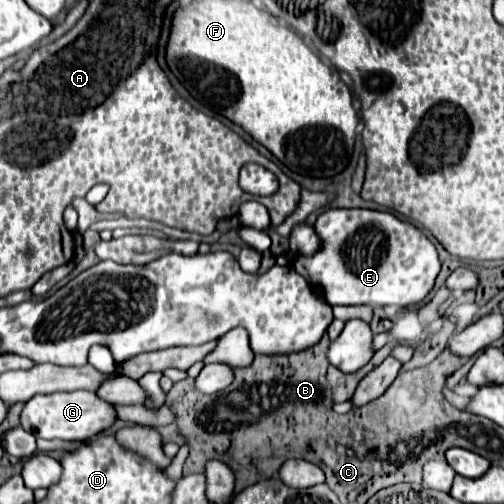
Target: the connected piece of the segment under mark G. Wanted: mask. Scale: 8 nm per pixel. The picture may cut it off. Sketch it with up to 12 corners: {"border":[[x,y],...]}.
{"border":[[87,390],[33,396],[21,426],[35,438],[89,440],[117,422]]}

